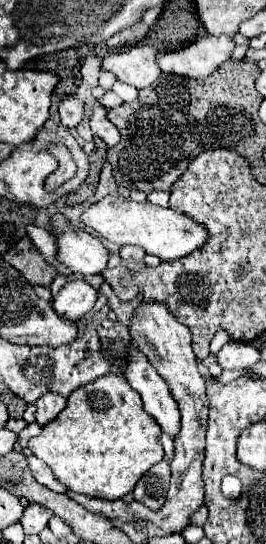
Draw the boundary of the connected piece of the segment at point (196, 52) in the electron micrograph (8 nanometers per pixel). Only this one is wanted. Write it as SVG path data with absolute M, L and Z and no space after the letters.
M200 37L192 45L174 51L174 53L158 53L158 65L164 73L188 77L194 81L202 81L212 75L226 59L230 59L236 43L232 37Z

